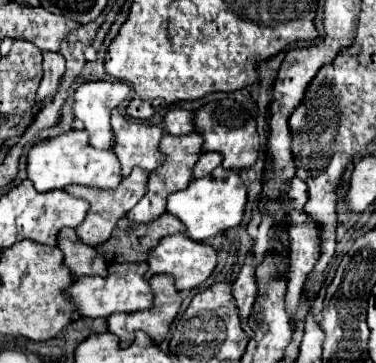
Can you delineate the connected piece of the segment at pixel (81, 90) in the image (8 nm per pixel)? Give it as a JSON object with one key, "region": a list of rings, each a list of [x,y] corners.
{"region":[[[87,81],[75,89],[73,95],[73,115],[89,131],[89,141],[97,149],[111,147],[111,111],[129,95],[125,83],[107,81]]]}

